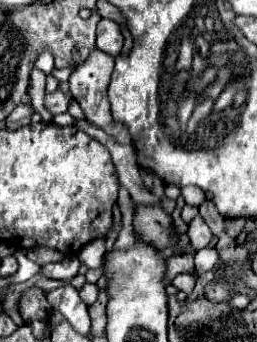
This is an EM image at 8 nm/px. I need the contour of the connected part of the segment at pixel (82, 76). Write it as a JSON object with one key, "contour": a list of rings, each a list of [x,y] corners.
{"contour":[[[92,49],[90,55],[88,55],[82,63],[78,63],[78,65],[74,67],[74,71],[72,71],[70,79],[68,79],[68,83],[70,83],[70,93],[72,93],[72,97],[78,101],[78,105],[82,107],[86,121],[90,121],[90,123],[94,123],[96,127],[104,129],[104,131],[106,131],[108,135],[112,135],[114,139],[118,139],[118,137],[130,137],[128,129],[126,129],[122,123],[112,121],[112,117],[110,117],[110,103],[108,103],[108,97],[106,97],[106,87],[108,87],[108,83],[110,83],[112,69],[114,69],[114,57],[110,57],[108,53],[102,53],[102,51],[98,51],[98,49]]]}

